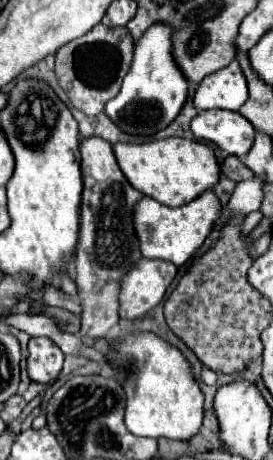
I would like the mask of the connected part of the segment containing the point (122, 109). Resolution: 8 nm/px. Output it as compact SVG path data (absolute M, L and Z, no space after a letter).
M154 24L138 40L134 50L134 62L124 78L124 84L116 98L112 98L104 112L116 126L120 126L130 136L150 138L158 130L164 130L182 110L188 94L188 82L174 64L172 58L172 28L166 24Z

